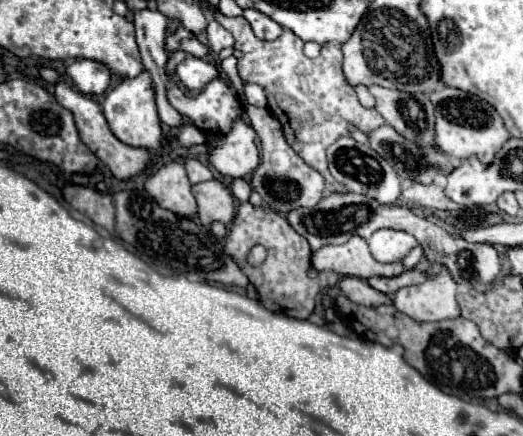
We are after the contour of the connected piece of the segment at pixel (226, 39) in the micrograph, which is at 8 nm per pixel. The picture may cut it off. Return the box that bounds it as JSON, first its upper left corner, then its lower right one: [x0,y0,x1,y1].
[207,20,235,54]

